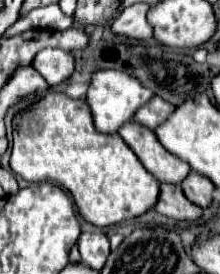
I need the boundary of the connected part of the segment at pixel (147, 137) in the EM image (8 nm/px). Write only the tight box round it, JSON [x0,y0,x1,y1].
[118,121,190,183]

